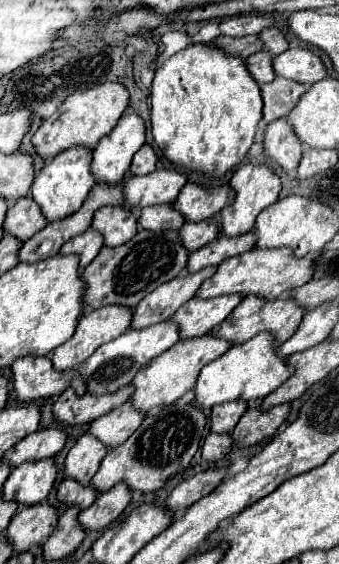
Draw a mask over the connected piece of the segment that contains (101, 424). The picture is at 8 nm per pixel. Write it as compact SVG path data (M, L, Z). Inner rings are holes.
M125 402L113 412L93 420L89 424L87 434L97 438L107 450L113 450L139 428L141 420L143 420L143 414L135 414L135 410L131 410L131 406L127 406Z

